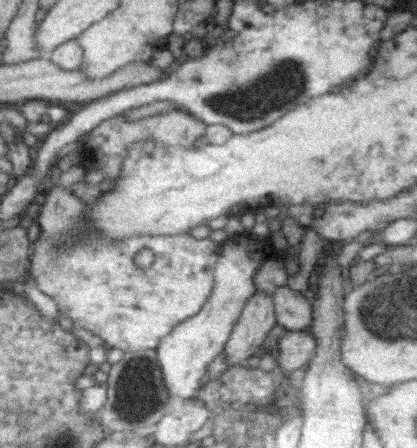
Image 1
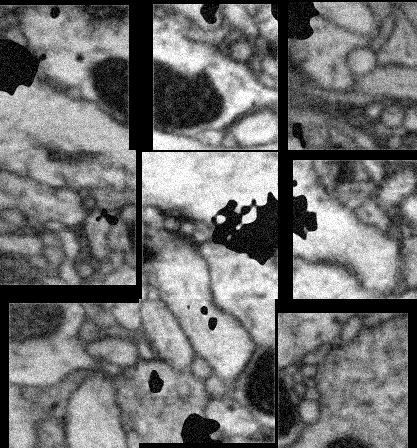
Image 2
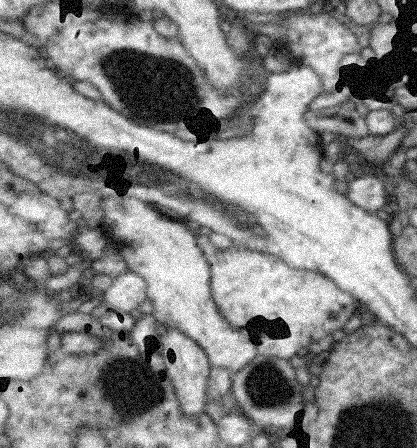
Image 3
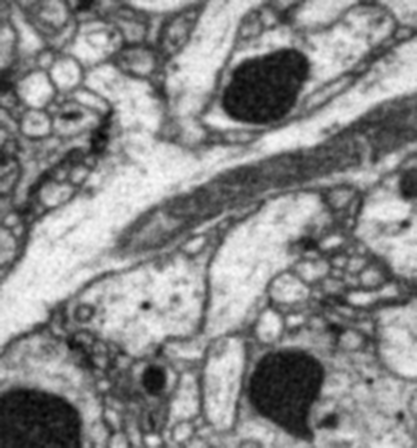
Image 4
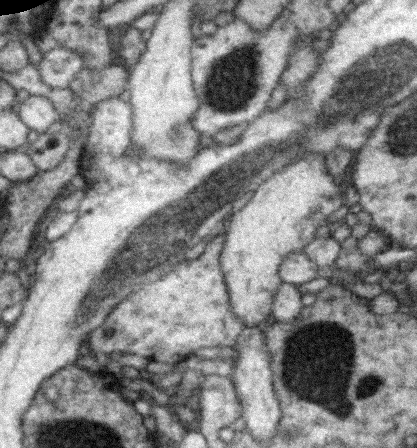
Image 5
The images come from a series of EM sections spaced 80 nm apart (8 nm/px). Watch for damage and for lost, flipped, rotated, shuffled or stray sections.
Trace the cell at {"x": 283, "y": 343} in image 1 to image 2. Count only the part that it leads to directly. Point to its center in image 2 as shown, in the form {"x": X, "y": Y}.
{"x": 125, "y": 353}

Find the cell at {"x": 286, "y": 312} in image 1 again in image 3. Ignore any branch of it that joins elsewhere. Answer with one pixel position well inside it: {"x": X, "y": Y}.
{"x": 128, "y": 292}

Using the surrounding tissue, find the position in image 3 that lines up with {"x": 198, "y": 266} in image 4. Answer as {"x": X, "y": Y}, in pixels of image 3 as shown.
{"x": 218, "y": 266}

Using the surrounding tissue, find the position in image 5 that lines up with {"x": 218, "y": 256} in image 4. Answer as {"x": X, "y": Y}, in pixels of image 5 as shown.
{"x": 225, "y": 253}

